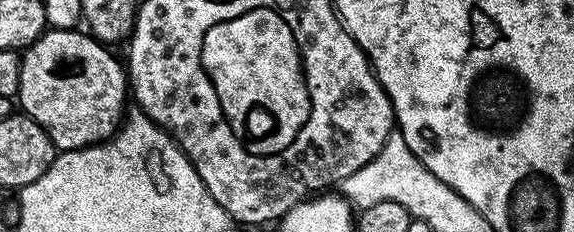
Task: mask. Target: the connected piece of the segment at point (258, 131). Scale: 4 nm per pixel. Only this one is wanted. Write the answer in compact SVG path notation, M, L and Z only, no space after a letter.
M224 38L223 41L207 40L203 43L203 61L205 70L215 83L215 92L219 96L219 104L223 104L223 116L229 125L229 131L241 141L241 146L252 154L275 154L278 150L287 148L291 140L307 124L309 119L309 93L305 87L305 73L301 70L301 53L297 50L294 38Z

